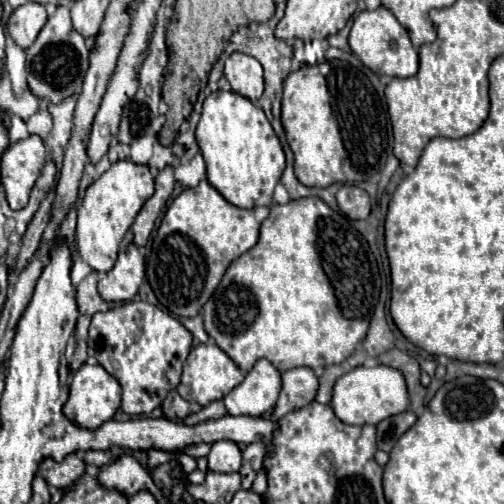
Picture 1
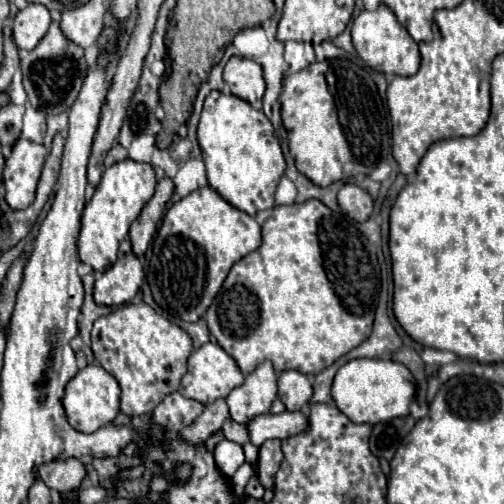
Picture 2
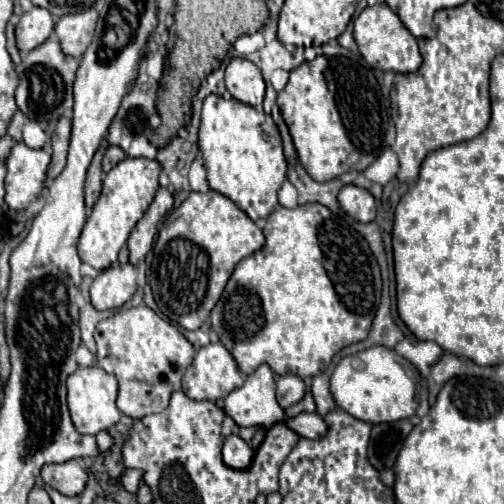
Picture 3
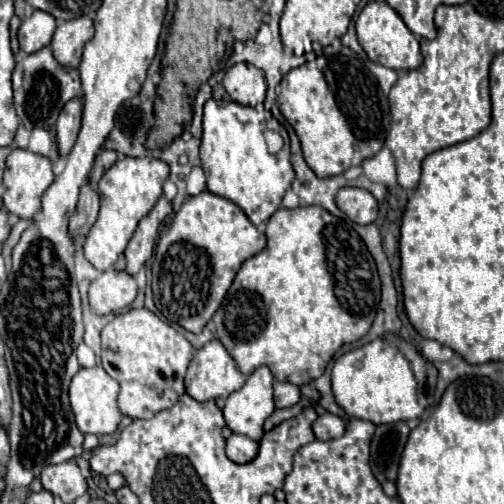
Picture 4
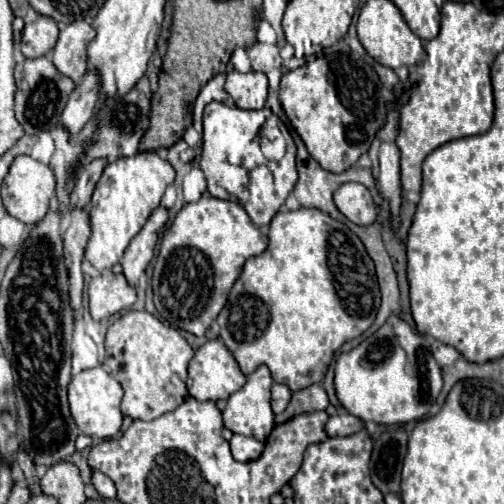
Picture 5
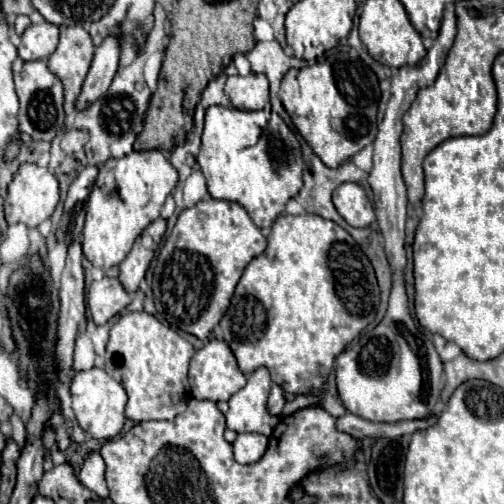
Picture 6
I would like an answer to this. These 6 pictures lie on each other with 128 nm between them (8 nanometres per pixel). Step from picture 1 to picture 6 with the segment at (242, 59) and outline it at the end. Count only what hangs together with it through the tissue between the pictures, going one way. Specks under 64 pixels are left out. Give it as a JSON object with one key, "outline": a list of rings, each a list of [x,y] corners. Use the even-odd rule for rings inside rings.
{"outline":[[[260,74],[250,76],[228,76],[224,86],[226,96],[238,110],[262,110],[270,102],[268,78]]]}

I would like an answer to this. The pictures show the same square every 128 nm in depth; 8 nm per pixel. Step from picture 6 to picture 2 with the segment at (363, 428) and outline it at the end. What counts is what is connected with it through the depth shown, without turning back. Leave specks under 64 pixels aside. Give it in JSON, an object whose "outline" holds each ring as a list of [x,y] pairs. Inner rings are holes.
{"outline":[[[282,412],[282,414],[260,414],[246,422],[250,442],[254,446],[262,446],[262,442],[278,438],[284,440],[302,432],[308,426],[308,418],[302,412]]]}

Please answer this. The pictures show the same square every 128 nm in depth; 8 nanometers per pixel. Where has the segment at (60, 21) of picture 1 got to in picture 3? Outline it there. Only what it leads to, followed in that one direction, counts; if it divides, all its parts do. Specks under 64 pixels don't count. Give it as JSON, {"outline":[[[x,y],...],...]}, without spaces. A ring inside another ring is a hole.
{"outline":[[[48,38],[38,48],[30,50],[20,66],[16,66],[16,74],[20,78],[16,90],[16,104],[18,108],[32,120],[38,122],[54,122],[72,110],[72,84],[76,80],[80,60],[74,56],[66,56],[60,48],[58,38]]]}

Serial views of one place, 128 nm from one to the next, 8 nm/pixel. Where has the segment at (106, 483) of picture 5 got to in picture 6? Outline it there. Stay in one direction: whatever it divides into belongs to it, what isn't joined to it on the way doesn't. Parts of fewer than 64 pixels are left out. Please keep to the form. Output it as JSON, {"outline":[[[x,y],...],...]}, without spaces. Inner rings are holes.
{"outline":[[[92,452],[86,458],[86,462],[84,462],[84,466],[82,466],[80,474],[78,474],[80,482],[86,488],[90,488],[92,492],[96,492],[100,498],[108,498],[108,486],[106,486],[104,470],[106,470],[106,466],[104,466],[102,456],[98,452]]]}

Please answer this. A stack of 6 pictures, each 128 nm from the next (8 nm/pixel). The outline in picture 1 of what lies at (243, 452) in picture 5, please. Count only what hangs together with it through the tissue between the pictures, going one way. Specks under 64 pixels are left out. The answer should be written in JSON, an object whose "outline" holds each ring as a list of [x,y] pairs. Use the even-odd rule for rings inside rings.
{"outline":[[[220,440],[220,444],[212,444],[208,452],[208,468],[220,474],[238,472],[242,464],[242,454],[236,444],[228,444],[228,440]]]}

